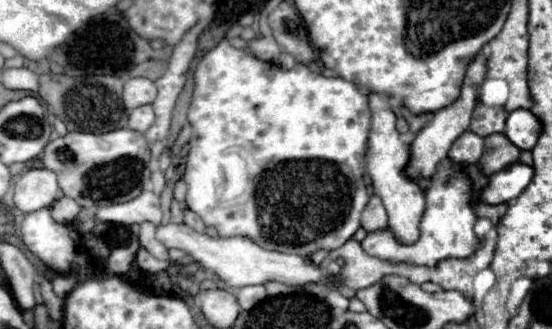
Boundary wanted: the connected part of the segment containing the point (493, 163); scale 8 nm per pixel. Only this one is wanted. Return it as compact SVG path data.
M493 134L485 138L485 152L479 160L479 170L485 176L491 176L509 164L515 164L517 160L519 148L513 148L513 144L509 144L509 140L505 140L503 134Z

